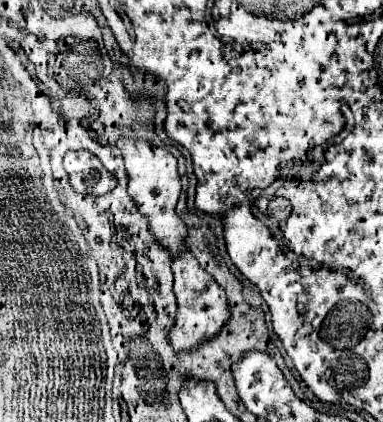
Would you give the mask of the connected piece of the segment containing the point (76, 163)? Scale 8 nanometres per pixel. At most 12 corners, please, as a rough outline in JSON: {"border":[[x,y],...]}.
{"border":[[88,151],[66,153],[70,185],[106,195],[118,179]]}

